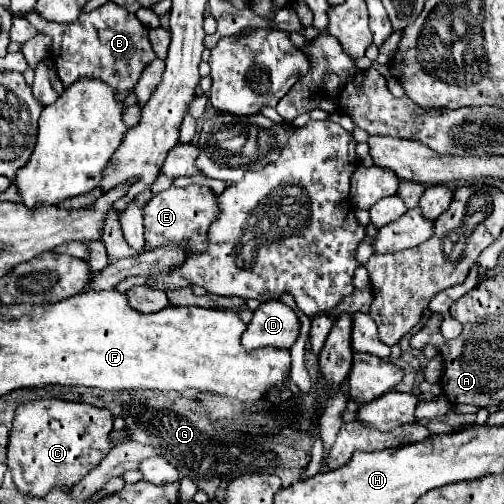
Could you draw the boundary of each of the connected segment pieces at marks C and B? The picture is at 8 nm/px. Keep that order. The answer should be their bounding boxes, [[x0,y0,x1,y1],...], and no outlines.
[[7,400,113,498],[27,2,155,94]]

